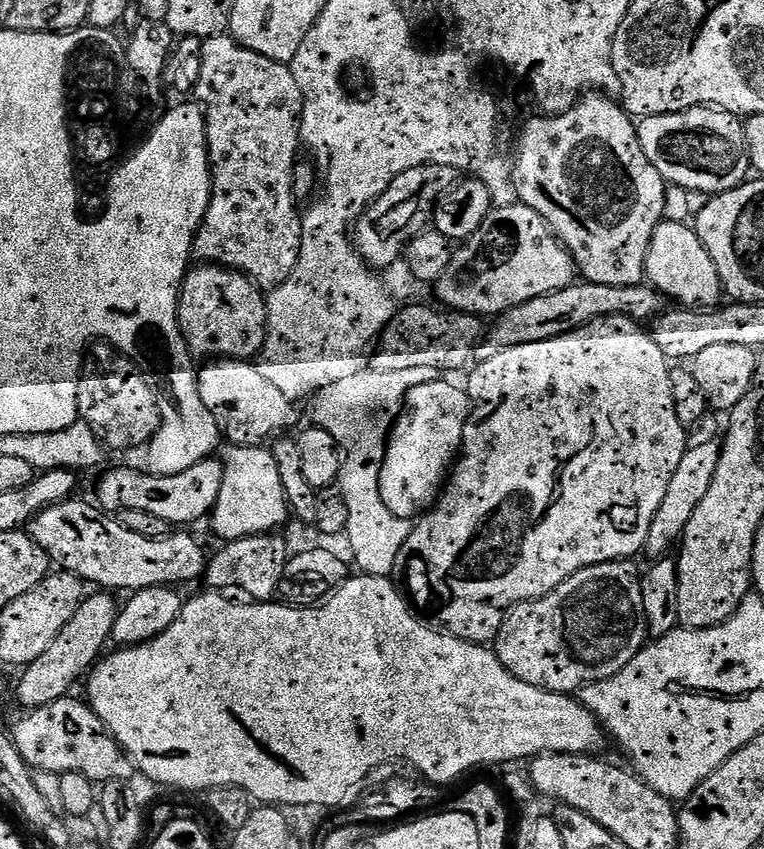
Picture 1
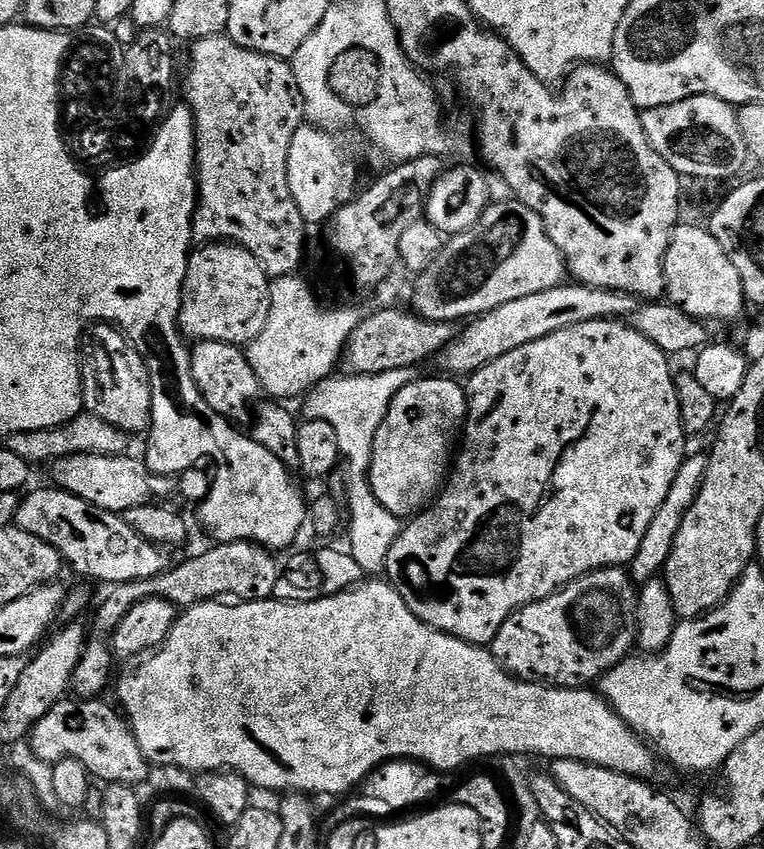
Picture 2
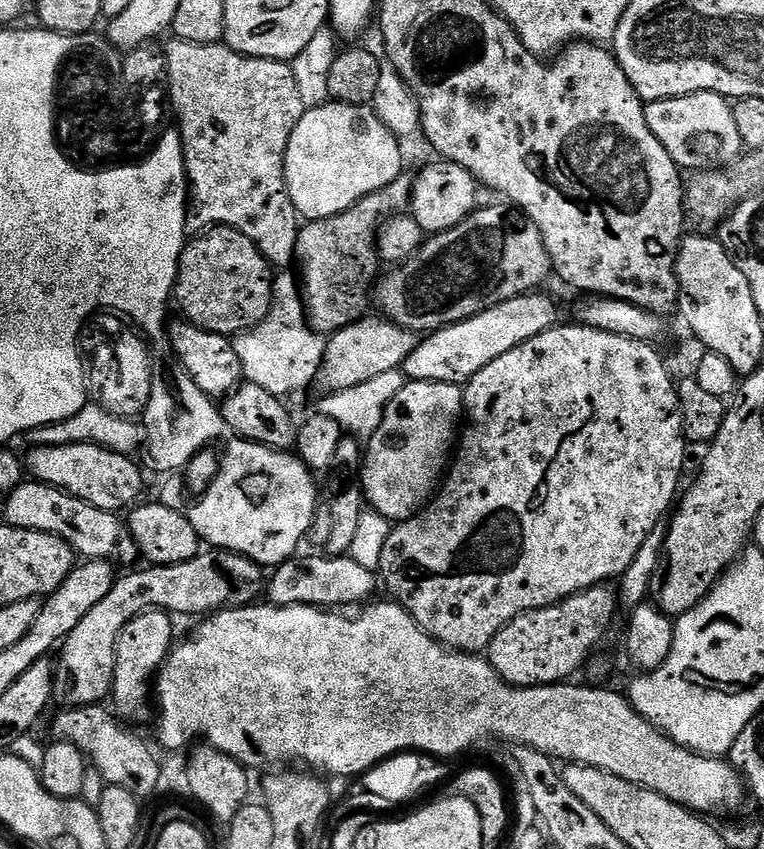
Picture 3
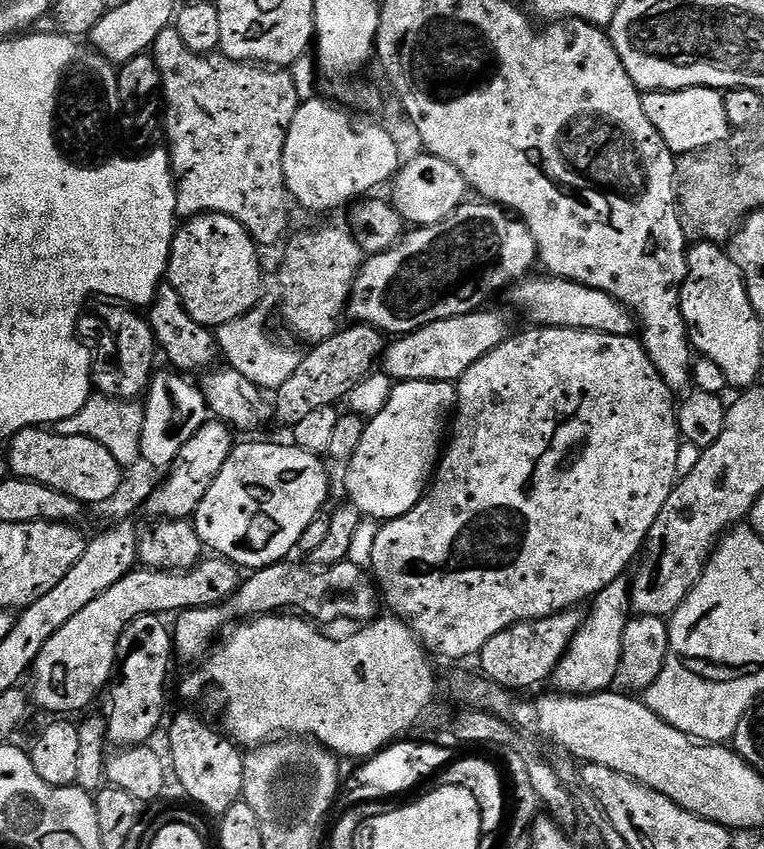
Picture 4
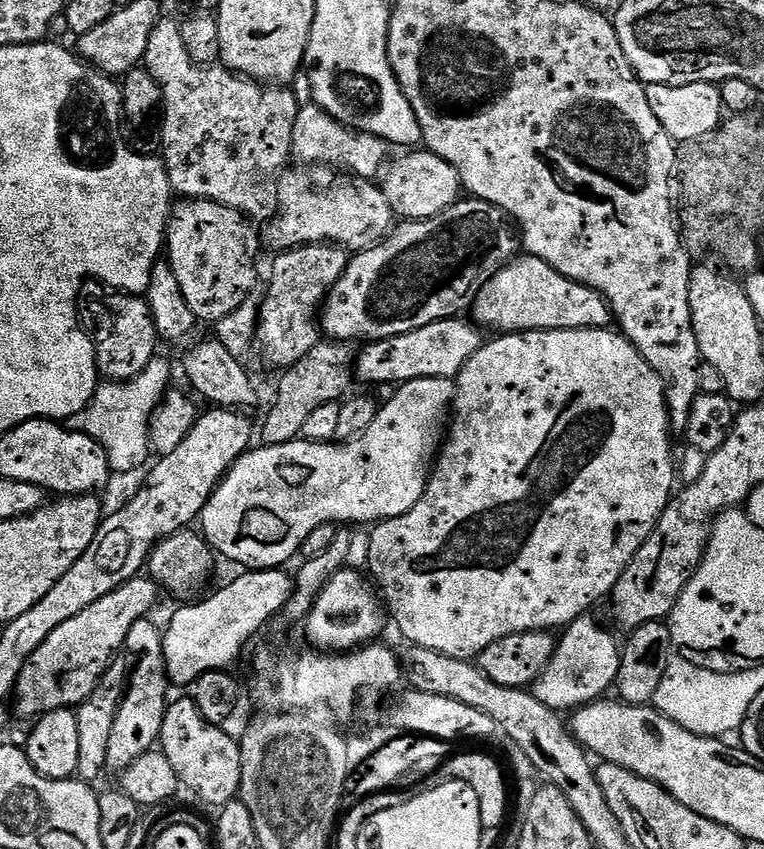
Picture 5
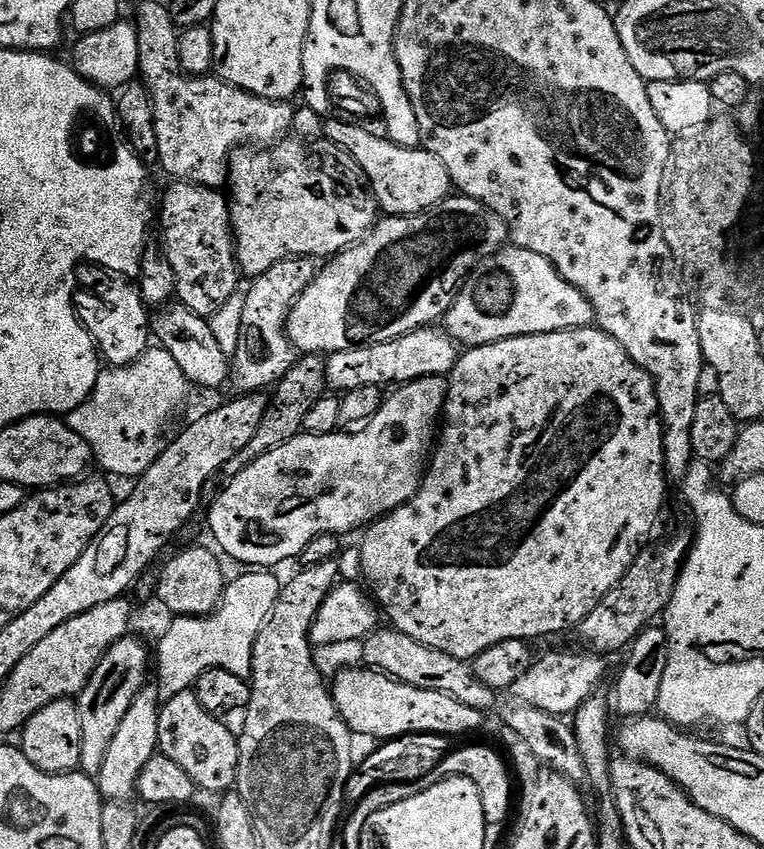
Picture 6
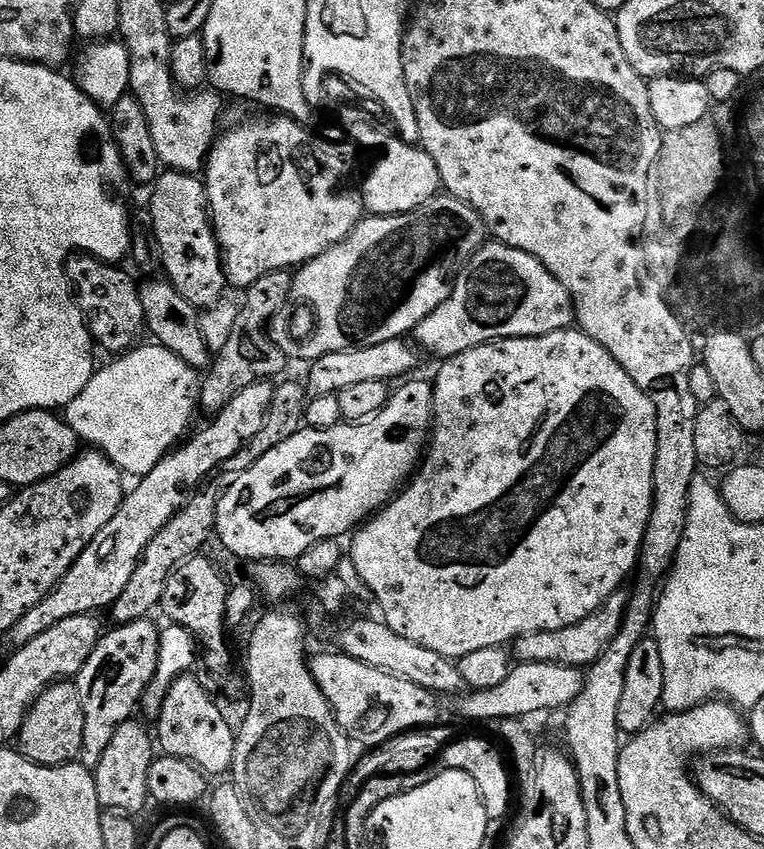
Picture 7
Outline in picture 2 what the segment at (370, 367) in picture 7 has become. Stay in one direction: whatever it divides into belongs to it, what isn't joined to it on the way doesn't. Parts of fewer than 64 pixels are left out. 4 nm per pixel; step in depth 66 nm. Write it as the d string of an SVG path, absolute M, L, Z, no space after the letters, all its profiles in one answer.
M564 282L545 292L526 294L526 298L514 298L514 302L506 302L506 306L498 306L486 315L473 319L465 332L461 331L442 349L438 363L448 371L445 373L467 377L530 342L538 342L538 338L558 334L558 330L566 330L582 322L628 318L637 307L636 297L625 292L589 288L579 282Z

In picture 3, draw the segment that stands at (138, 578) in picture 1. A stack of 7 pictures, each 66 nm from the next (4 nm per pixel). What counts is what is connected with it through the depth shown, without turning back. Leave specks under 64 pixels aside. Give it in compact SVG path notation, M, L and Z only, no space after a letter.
M21 482L8 493L3 504L3 523L9 524L11 528L54 534L65 540L77 557L84 556L80 558L85 561L112 558L108 556L117 556L120 560L137 559L136 544L117 513L90 506L48 484Z

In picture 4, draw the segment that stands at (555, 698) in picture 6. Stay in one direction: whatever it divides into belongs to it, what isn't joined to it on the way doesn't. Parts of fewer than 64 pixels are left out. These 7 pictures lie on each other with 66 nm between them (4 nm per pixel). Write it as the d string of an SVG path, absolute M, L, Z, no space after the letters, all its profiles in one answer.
M627 575L619 576L591 601L592 613L587 613L584 624L568 653L552 671L550 684L557 693L565 696L596 696L609 691L617 683L616 675L622 662L622 634L633 615L632 581Z

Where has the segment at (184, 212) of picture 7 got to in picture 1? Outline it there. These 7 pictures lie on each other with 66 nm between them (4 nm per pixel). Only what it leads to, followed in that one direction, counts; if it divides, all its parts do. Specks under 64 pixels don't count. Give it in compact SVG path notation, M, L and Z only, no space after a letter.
M197 265L193 267L189 273L185 276L180 289L180 308L177 312L179 318L179 330L183 334L183 338L187 343L188 350L193 357L201 360L209 358L227 358L230 360L246 360L251 361L253 358L259 357L260 353L264 351L264 339L268 333L268 306L266 303L266 296L261 289L256 287L256 283L253 280L244 275L242 272L235 271L230 268L222 268L219 265Z

